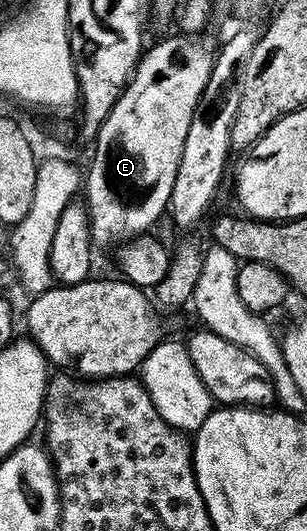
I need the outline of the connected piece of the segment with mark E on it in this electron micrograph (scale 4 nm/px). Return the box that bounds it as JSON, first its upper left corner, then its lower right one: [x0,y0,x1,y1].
[84,38,216,247]

